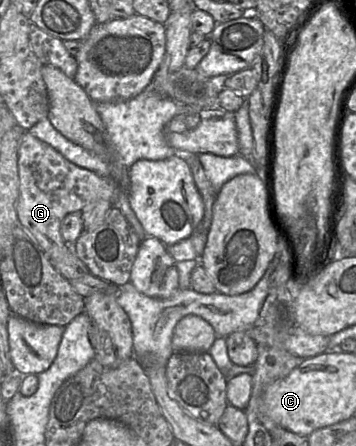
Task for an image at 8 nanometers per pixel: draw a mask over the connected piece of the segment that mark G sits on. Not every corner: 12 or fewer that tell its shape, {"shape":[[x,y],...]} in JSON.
{"shape":[[24,132],[18,224],[48,258],[61,221],[118,185]]}

